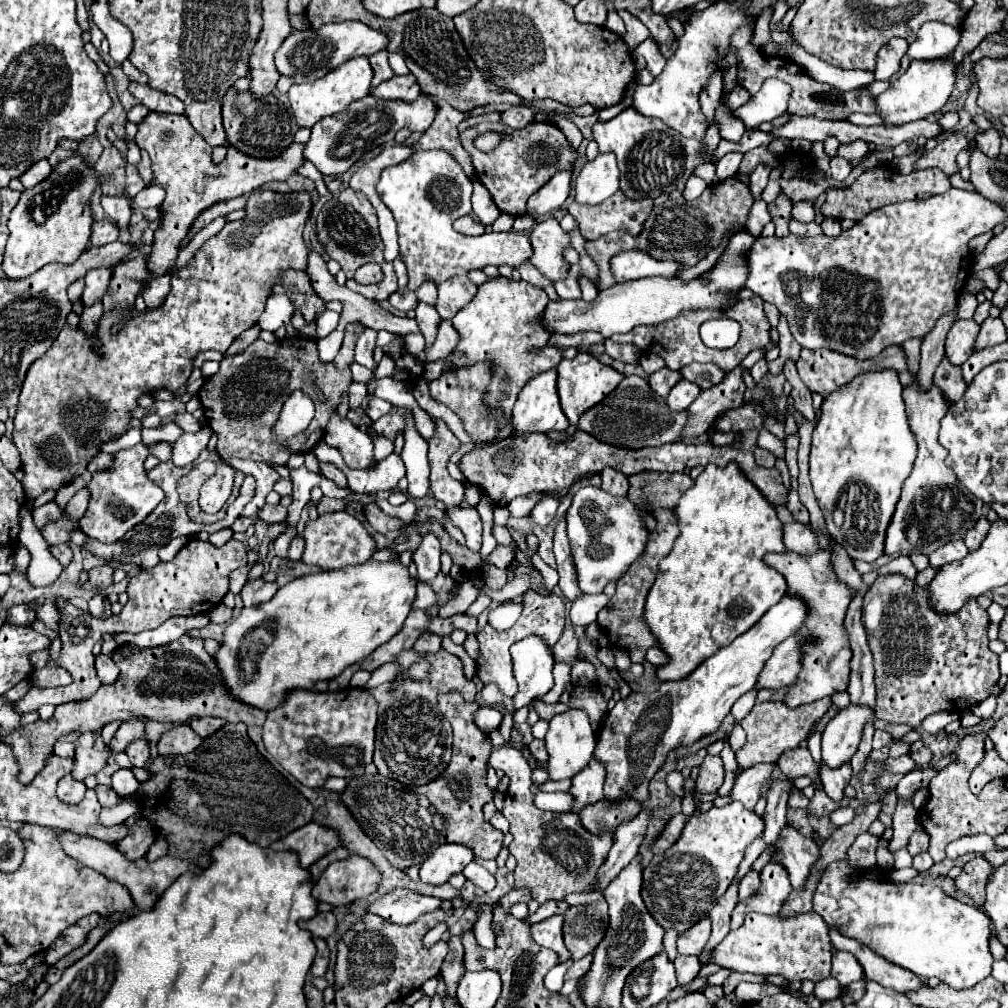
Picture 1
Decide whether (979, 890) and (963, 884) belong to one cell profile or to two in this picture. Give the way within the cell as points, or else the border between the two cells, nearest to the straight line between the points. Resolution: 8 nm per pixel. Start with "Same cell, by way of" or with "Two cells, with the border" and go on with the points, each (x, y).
Same cell, by way of (970, 891)

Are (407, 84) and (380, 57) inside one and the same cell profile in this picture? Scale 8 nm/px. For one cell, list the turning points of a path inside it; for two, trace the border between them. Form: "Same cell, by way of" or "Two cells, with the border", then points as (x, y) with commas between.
Two cells, with the border (372, 89), (377, 88), (379, 84), (382, 84), (383, 82), (385, 82), (385, 80), (389, 80), (389, 78), (392, 78), (394, 75)

